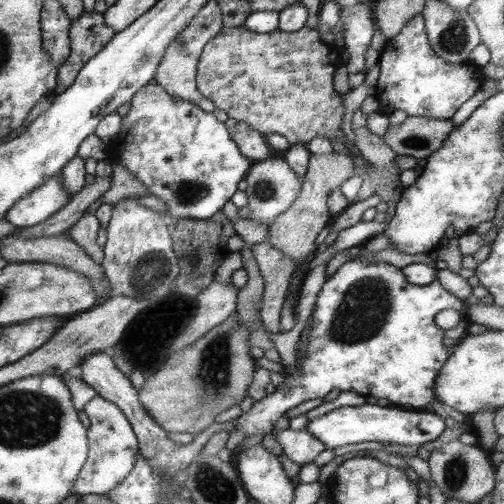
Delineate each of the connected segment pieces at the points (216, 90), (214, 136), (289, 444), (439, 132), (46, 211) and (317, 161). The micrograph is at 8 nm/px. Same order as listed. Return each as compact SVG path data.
M232 27L231 29L223 28L204 48L200 56L200 62L197 66L197 87L206 98L212 99L217 108L224 110L229 118L244 121L254 130L264 134L281 134L290 142L291 145L296 143L308 143L314 138L326 138L332 142L334 138L342 138L342 142L350 150L355 150L354 143L349 142L341 131L342 117L344 116L344 105L339 93L334 89L334 72L343 63L341 52L338 46L321 41L319 30L316 28L304 27L296 32L282 32L280 29L273 30L271 33L255 33L246 27Z
M154 80L134 95L131 104L130 111L122 119L118 134L106 146L107 156L111 158L113 154L114 162L126 167L147 188L148 195L157 196L166 204L168 211L164 214L172 226L180 218L208 220L221 212L224 205L231 201L234 192L239 192L238 182L244 180L246 172L254 164L241 154L228 127L218 122L214 113L204 111L192 102L174 98Z
M286 428L286 430L273 431L273 434L282 447L282 454L300 466L312 463L326 449L323 442L306 430L294 431Z
M408 117L400 125L391 126L382 138L383 142L394 151L396 156L405 155L415 159L429 158L433 153L437 153L449 139L449 134L453 132L455 126L453 120L439 119L432 117Z
M60 173L54 175L28 197L21 198L21 201L9 211L5 221L20 230L41 225L69 204L71 200L69 194L65 176Z
M310 153L309 168L304 176L301 196L290 206L290 209L272 222L266 242L274 248L282 250L284 254L294 259L296 265L300 259L306 258L314 253L314 240L332 219L332 212L329 211L329 196L334 190L340 188L349 178L355 176L353 159L347 154L312 154Z

